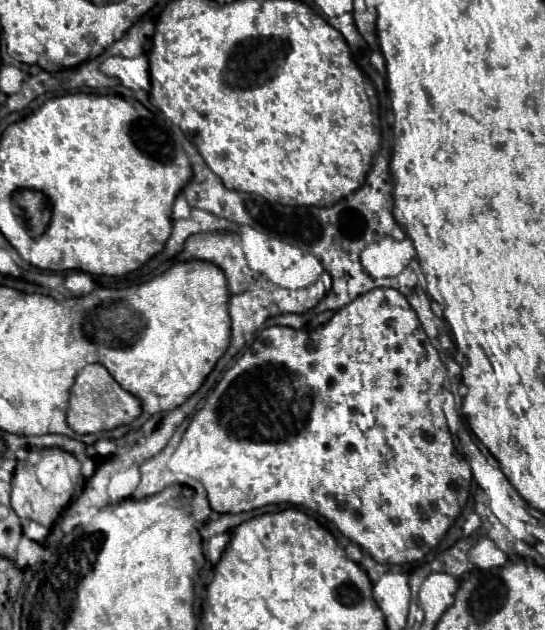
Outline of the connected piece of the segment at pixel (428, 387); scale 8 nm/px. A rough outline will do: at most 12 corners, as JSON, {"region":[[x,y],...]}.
{"region":[[375,288],[271,326],[171,462],[411,564],[469,498],[445,366]]}

